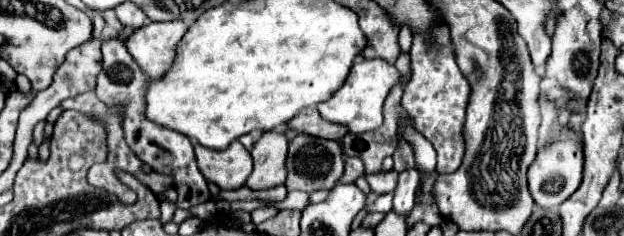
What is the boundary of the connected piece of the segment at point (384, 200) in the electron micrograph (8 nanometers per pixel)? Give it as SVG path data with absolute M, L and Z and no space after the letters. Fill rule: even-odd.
M392 193L380 195L366 205L366 213L378 213L378 211L390 211L390 209L392 209Z

